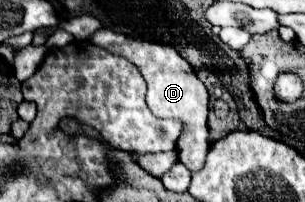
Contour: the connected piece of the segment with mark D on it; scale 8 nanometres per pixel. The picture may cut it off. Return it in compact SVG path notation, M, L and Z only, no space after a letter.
M101 29L91 39L93 45L99 45L111 53L123 55L131 63L137 65L141 75L147 81L147 105L157 117L177 117L185 123L185 131L177 141L179 161L189 171L199 171L205 165L205 155L209 151L207 141L207 113L209 113L209 93L205 85L197 79L195 69L175 51L175 47L167 43L155 43L147 39L135 39L129 35L121 35L117 31Z

